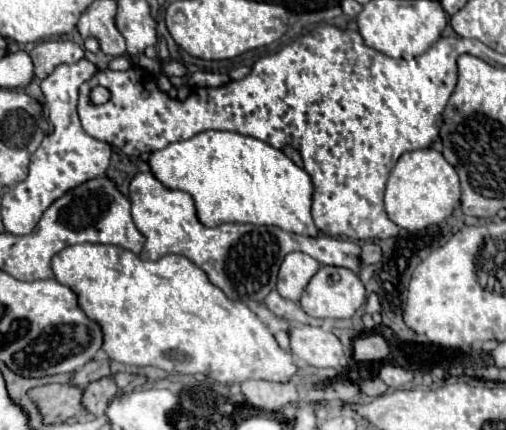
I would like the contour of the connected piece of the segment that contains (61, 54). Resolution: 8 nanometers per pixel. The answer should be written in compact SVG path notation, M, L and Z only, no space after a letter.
M42 41L30 51L34 75L46 79L60 63L76 63L84 57L84 49L72 41Z

